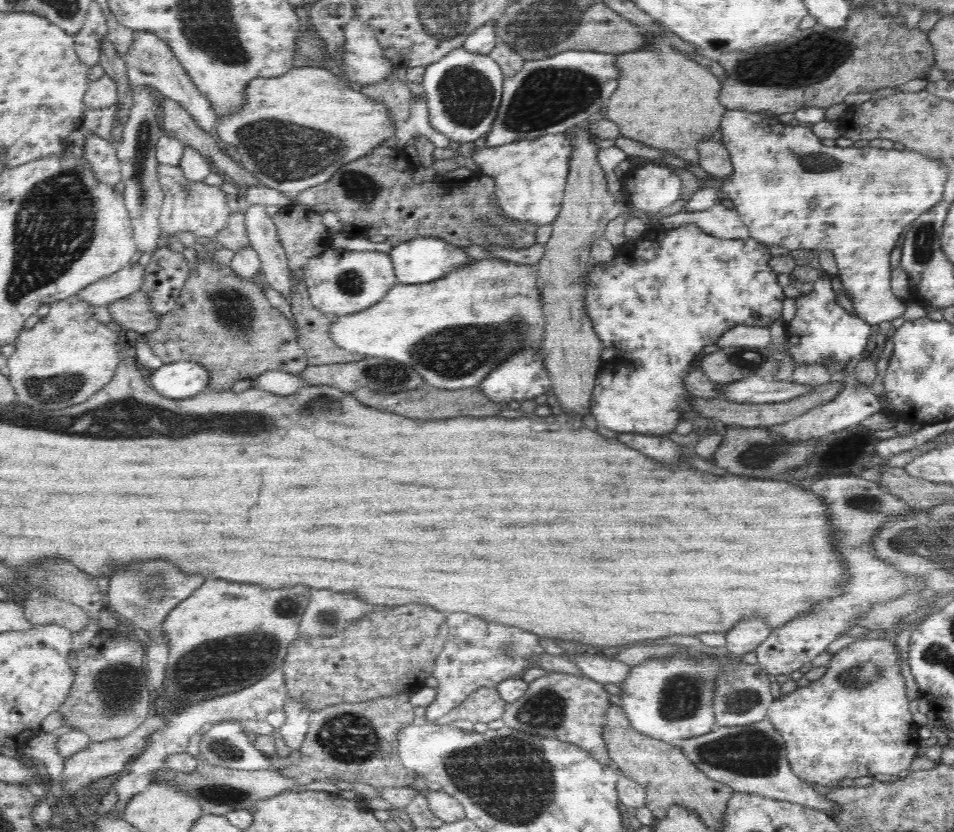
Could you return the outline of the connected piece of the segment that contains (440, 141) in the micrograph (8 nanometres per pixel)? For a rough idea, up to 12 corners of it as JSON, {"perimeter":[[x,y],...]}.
{"perimeter":[[411,93],[409,117],[396,131],[394,141],[405,149],[418,135],[435,148],[451,140],[430,125],[426,99]]}

